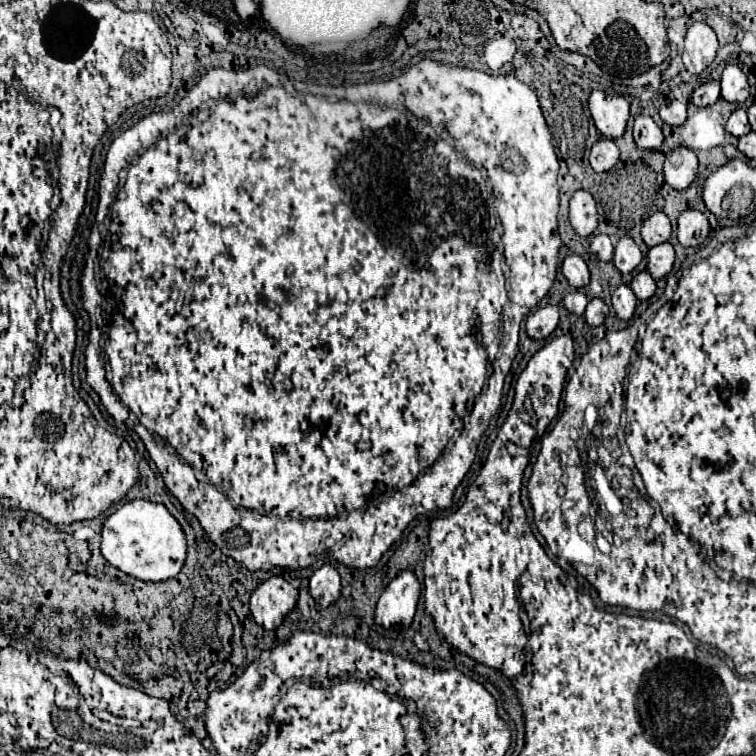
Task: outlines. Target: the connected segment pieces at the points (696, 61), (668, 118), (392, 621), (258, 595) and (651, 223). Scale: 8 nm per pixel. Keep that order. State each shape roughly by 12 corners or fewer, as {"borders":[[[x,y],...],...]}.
{"borders":[[[707,23],[685,35],[683,63],[691,75],[707,69],[719,49]],[[669,101],[659,109],[667,125],[687,119],[687,105]],[[401,571],[379,597],[377,623],[409,627],[421,585]],[[273,575],[251,593],[251,615],[271,631],[295,607],[297,589]],[[657,211],[643,221],[641,237],[647,247],[665,243],[671,223]]]}

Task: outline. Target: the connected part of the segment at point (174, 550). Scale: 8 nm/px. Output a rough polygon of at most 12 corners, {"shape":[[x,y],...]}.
{"shape":[[161,503],[111,513],[101,555],[141,581],[185,561],[185,535]]}

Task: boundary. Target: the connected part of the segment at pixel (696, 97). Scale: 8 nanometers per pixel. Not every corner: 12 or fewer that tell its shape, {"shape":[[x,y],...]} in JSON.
{"shape":[[719,81],[699,85],[691,101],[697,107],[719,99]]}

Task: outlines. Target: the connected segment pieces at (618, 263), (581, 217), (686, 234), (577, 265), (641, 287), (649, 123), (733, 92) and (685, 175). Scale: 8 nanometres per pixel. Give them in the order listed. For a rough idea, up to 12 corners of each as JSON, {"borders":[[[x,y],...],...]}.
{"borders":[[[631,237],[615,245],[613,263],[631,273],[641,263],[641,251]],[[589,191],[569,201],[571,227],[581,237],[597,229],[597,207]],[[701,211],[679,215],[677,239],[697,247],[709,235],[709,221]],[[567,255],[561,271],[569,285],[581,289],[589,271],[579,255]],[[647,271],[633,277],[631,289],[645,301],[655,293],[655,279]],[[647,115],[633,121],[633,137],[641,149],[663,143],[661,127]],[[729,63],[721,73],[721,97],[743,103],[747,75]],[[675,147],[665,159],[665,181],[687,189],[697,175],[697,157]]]}

